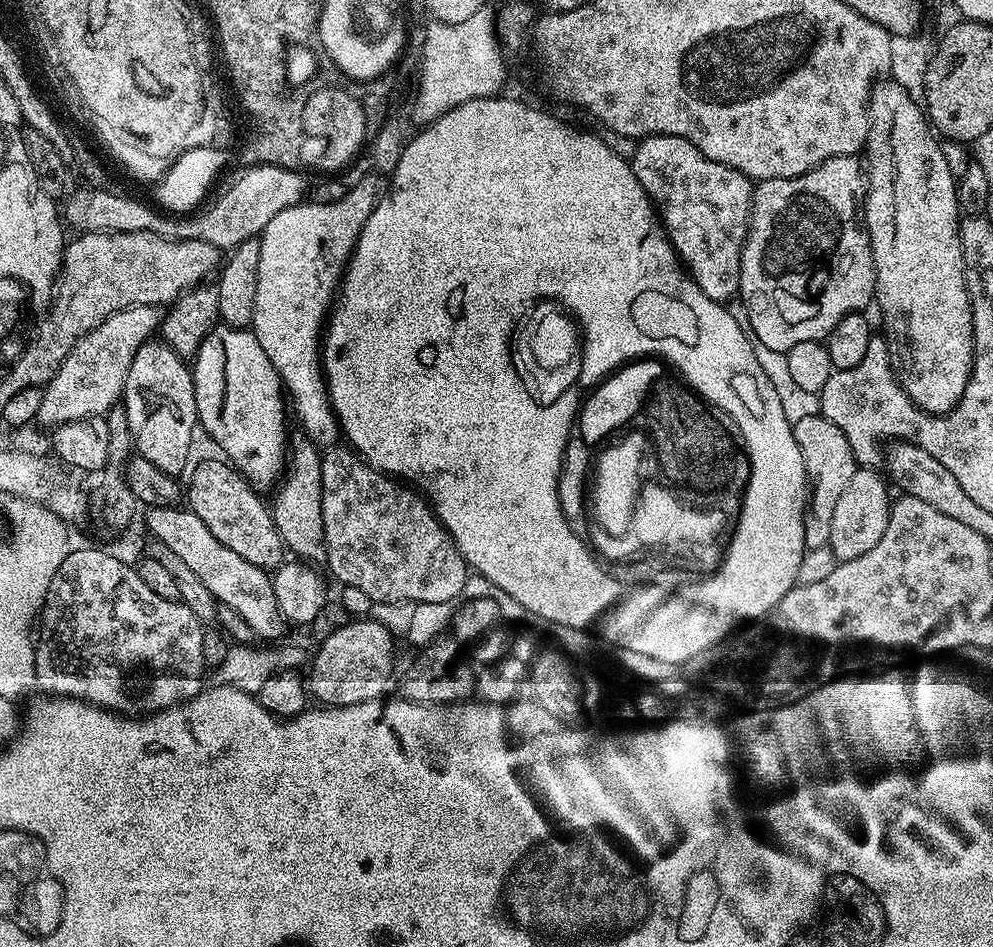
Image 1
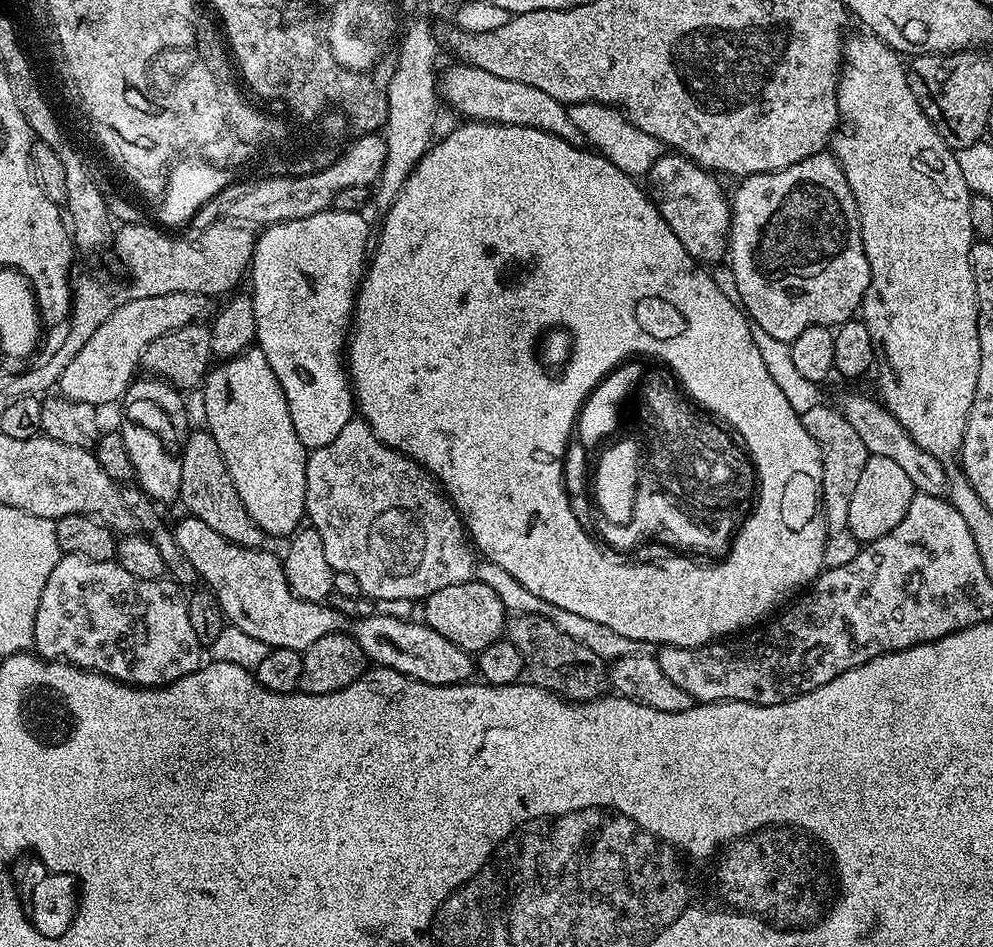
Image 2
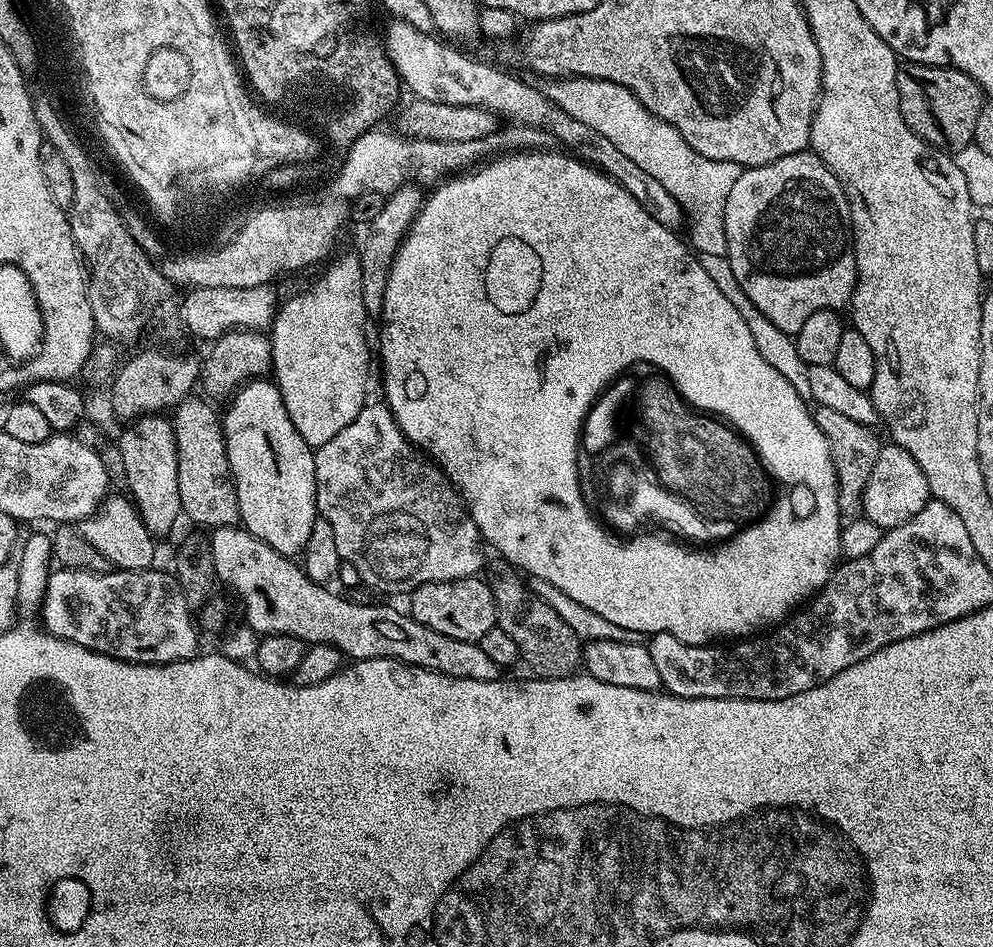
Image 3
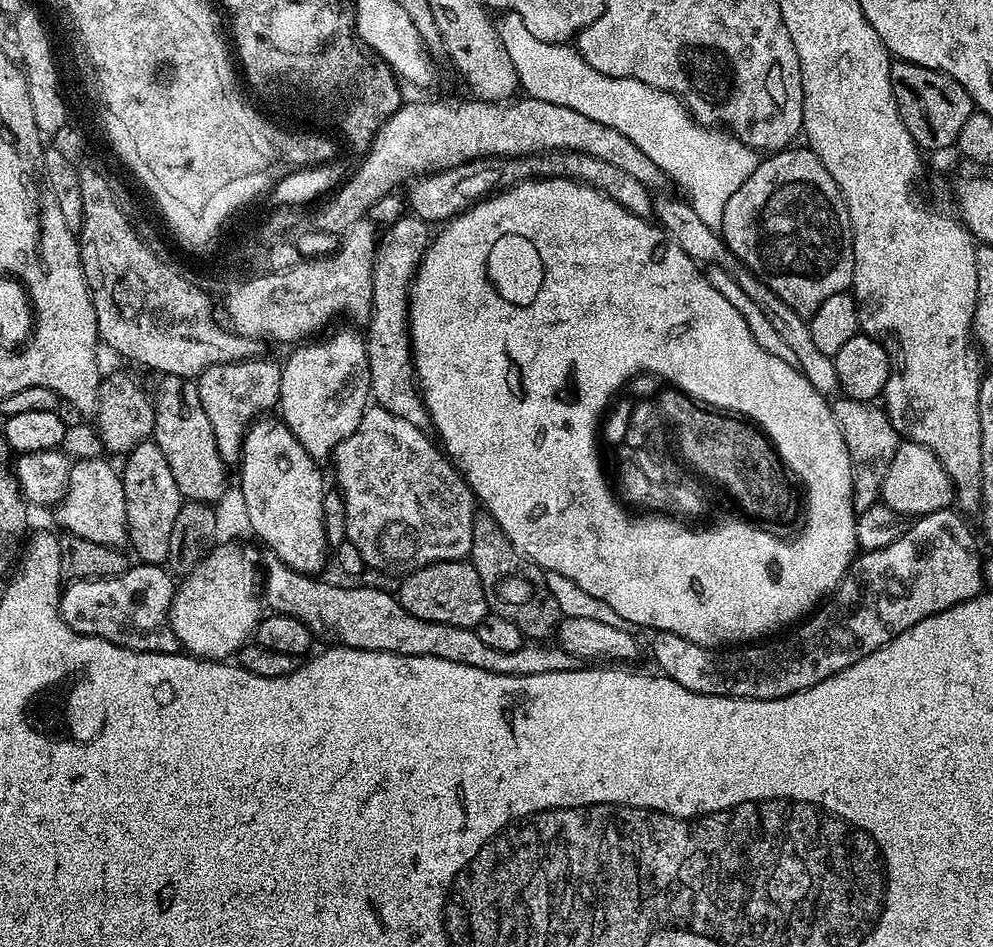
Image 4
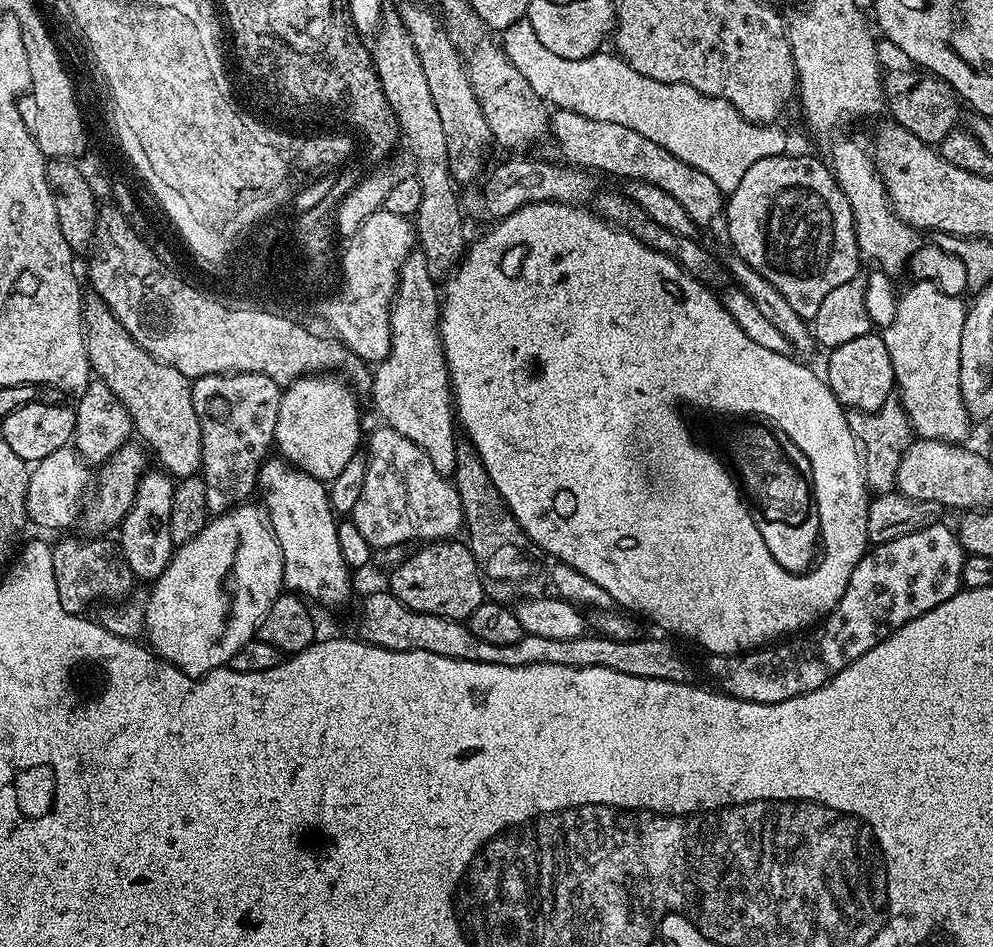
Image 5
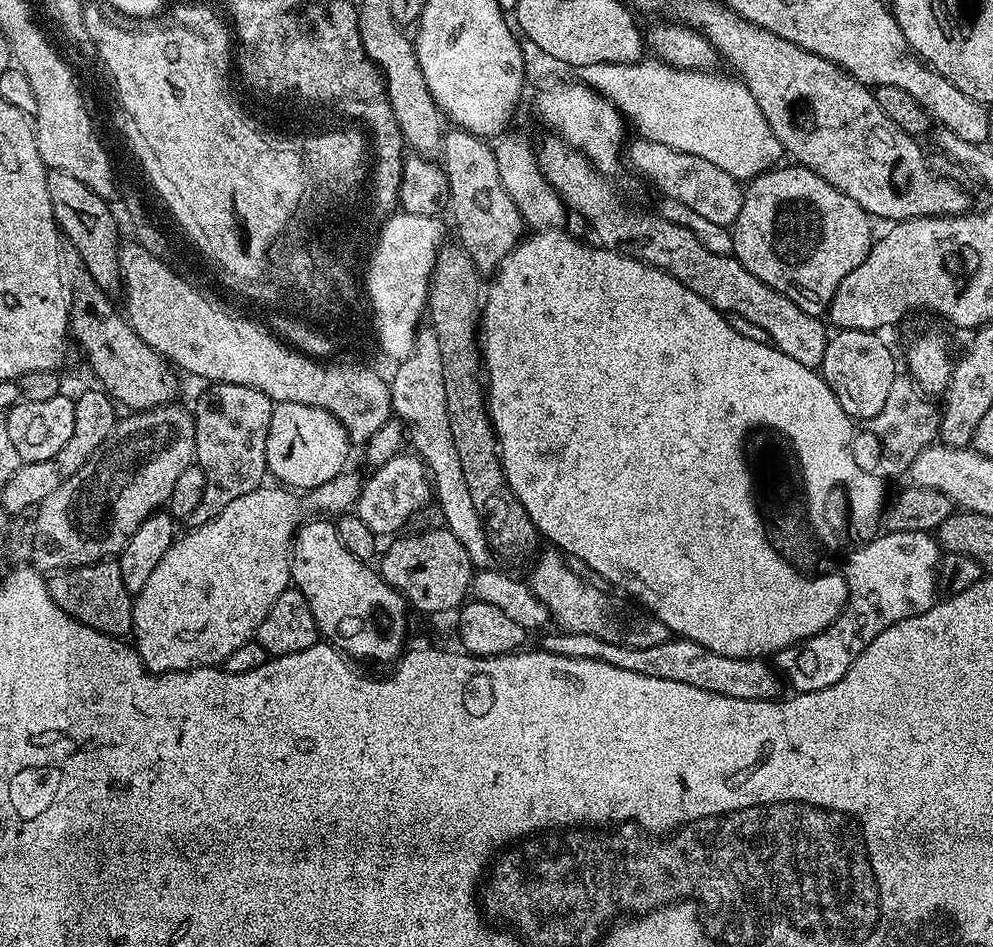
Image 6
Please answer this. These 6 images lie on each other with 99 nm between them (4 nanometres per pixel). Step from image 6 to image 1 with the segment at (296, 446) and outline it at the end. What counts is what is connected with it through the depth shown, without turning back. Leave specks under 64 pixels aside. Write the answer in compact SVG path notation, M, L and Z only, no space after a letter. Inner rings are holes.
M360 180L355 185L349 187L342 199L338 202L330 202L329 204L314 204L311 202L301 202L290 206L286 210L282 210L279 214L274 214L274 218L270 218L270 226L266 226L260 233L258 239L260 242L260 253L258 254L258 290L254 290L254 314L252 315L252 323L250 331L258 338L258 342L262 346L262 350L266 350L266 358L270 358L270 362L274 366L274 370L280 376L280 382L283 391L286 393L290 402L290 412L296 415L296 420L300 423L299 431L313 444L317 446L332 446L337 443L338 437L341 435L340 425L336 423L336 416L332 410L332 404L328 401L328 390L324 383L324 373L322 371L322 329L326 324L326 317L329 315L330 309L333 307L334 301L338 296L338 289L342 283L344 270L348 266L348 260L352 256L352 251L356 245L356 239L360 237L362 226L370 218L370 214L374 210L378 199L378 188L376 192L376 184L372 180Z

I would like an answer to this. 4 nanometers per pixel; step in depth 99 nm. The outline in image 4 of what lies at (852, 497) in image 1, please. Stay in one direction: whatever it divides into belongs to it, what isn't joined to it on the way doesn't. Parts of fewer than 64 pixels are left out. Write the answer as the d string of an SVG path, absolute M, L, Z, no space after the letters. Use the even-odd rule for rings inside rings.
M901 442L886 470L886 478L882 478L880 498L899 516L919 518L931 512L945 511L953 503L954 489L942 462L938 462L933 452L921 444Z

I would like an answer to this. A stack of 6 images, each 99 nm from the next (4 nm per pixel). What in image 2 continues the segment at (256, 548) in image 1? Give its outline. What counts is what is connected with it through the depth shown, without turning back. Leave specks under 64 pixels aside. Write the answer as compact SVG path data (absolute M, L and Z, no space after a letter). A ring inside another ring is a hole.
M207 430L189 431L182 449L182 486L180 487L181 505L185 504L187 515L197 516L210 530L218 530L222 538L234 542L238 546L260 548L265 543L264 531L246 514L242 502L238 498L238 490L234 490L234 482L226 470L226 462L222 458L222 450L218 450L218 442Z

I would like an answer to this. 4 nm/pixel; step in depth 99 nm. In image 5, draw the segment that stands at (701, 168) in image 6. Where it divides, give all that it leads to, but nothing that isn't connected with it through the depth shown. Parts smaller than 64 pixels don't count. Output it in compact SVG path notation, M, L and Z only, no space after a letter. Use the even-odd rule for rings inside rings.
M557 108L550 116L550 136L551 139L556 139L561 154L569 159L567 161L571 165L579 166L584 170L597 168L598 171L609 172L612 176L624 176L625 181L645 180L658 186L658 190L666 190L666 194L670 194L670 198L674 198L674 202L678 202L678 206L682 206L682 210L686 210L686 214L690 214L690 218L697 226L714 223L719 216L721 219L722 213L725 211L726 196L714 182L714 178L702 174L702 170L694 170L694 166L690 166L674 154L670 154L670 150L650 142L650 138L642 138L642 134L638 134L638 130L634 130L630 126L618 126L618 122L602 122L594 118L586 118L582 114L571 112L565 108Z

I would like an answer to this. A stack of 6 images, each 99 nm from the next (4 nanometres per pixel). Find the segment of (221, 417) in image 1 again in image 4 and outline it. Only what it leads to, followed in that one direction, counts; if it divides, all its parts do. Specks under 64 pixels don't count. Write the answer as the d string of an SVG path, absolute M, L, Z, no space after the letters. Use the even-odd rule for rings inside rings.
M257 418L248 426L244 435L244 449L238 461L240 468L240 496L244 499L244 516L252 527L252 532L268 547L271 555L276 556L286 566L305 574L319 573L324 564L324 519L322 518L322 502L326 485L320 473L321 465L305 450L302 442L294 438L283 419L268 420Z

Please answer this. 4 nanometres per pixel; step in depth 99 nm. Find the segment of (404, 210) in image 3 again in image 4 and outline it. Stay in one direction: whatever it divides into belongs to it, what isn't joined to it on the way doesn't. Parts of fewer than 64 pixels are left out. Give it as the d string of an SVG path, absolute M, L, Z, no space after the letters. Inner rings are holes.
M415 214L399 216L393 224L383 229L376 245L376 254L372 257L372 308L366 321L366 347L368 350L368 369L370 370L370 396L379 407L390 410L398 418L406 418L414 426L427 429L430 421L428 410L420 390L416 387L412 370L412 345L408 339L408 292L412 289L412 280L416 277L416 268L430 243L429 221Z

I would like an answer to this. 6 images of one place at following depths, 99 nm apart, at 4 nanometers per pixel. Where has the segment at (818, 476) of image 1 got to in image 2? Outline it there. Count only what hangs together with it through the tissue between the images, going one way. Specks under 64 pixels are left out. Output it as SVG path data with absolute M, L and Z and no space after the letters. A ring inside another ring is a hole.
M828 402L811 407L800 414L802 426L806 426L806 434L814 438L822 454L822 490L820 491L820 507L824 527L829 532L843 532L848 527L848 511L850 497L854 495L854 486L858 486L858 478L862 475L862 466L866 466L869 455L862 438L854 431L854 426L846 422L839 407L832 408Z

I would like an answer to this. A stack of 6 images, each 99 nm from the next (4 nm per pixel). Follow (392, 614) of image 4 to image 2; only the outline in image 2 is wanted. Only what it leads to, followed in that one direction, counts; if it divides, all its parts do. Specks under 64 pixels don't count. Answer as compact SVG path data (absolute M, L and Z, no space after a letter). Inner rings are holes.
M185 515L183 519L174 524L178 546L182 548L183 554L190 560L190 565L197 571L199 579L216 596L225 621L229 625L237 627L245 634L250 634L253 638L258 638L268 648L285 648L301 654L310 646L314 646L318 638L326 638L326 634L342 632L349 627L347 618L338 609L327 608L329 605L324 602L303 600L290 590L279 555L264 552L265 550L260 548L238 546L222 538L218 530L210 530L210 526L206 526L206 522L202 522L197 516ZM364 616L350 627L350 635L362 646L365 657L373 665L393 668L411 680L427 684L463 684L474 676L473 653L454 646L450 638L442 638L429 624L399 620L396 616Z

